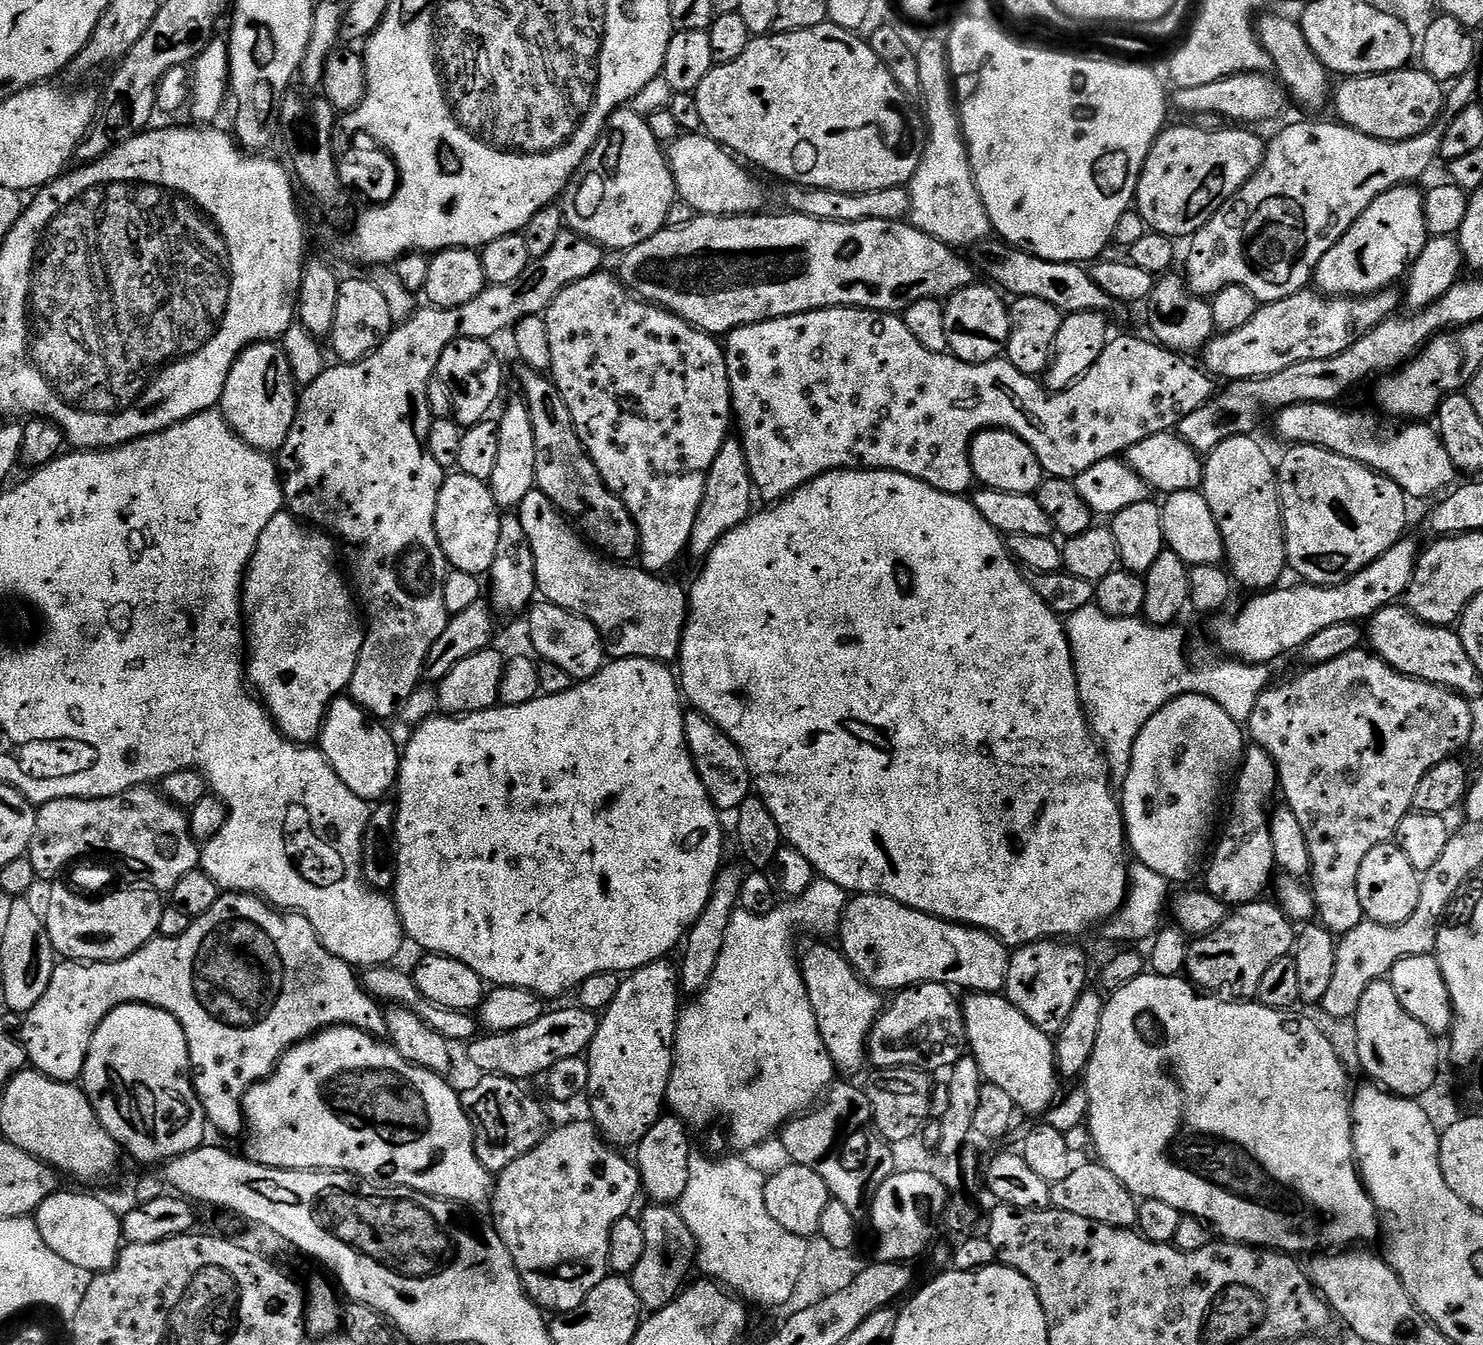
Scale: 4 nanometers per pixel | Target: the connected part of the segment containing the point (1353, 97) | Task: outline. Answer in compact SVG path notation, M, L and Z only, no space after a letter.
M1400 69L1377 76L1349 76L1334 88L1335 119L1346 128L1353 128L1379 140L1405 140L1421 136L1433 127L1446 108L1443 85L1423 69Z

